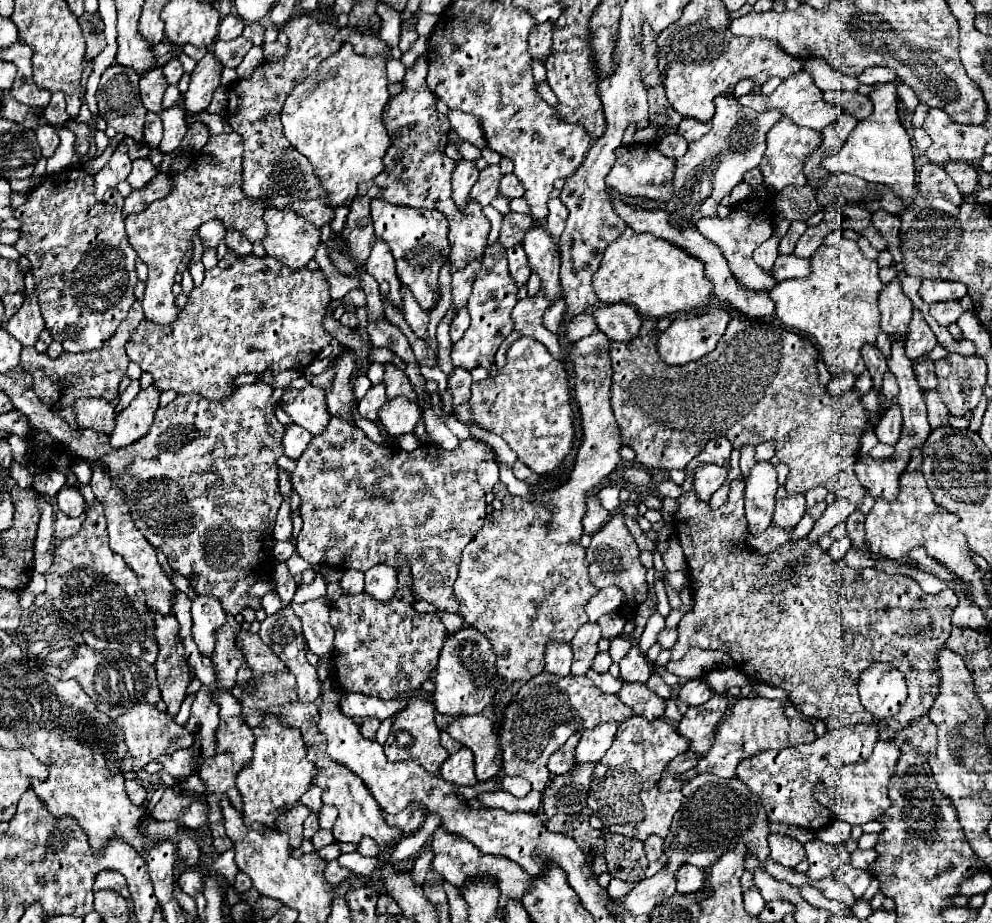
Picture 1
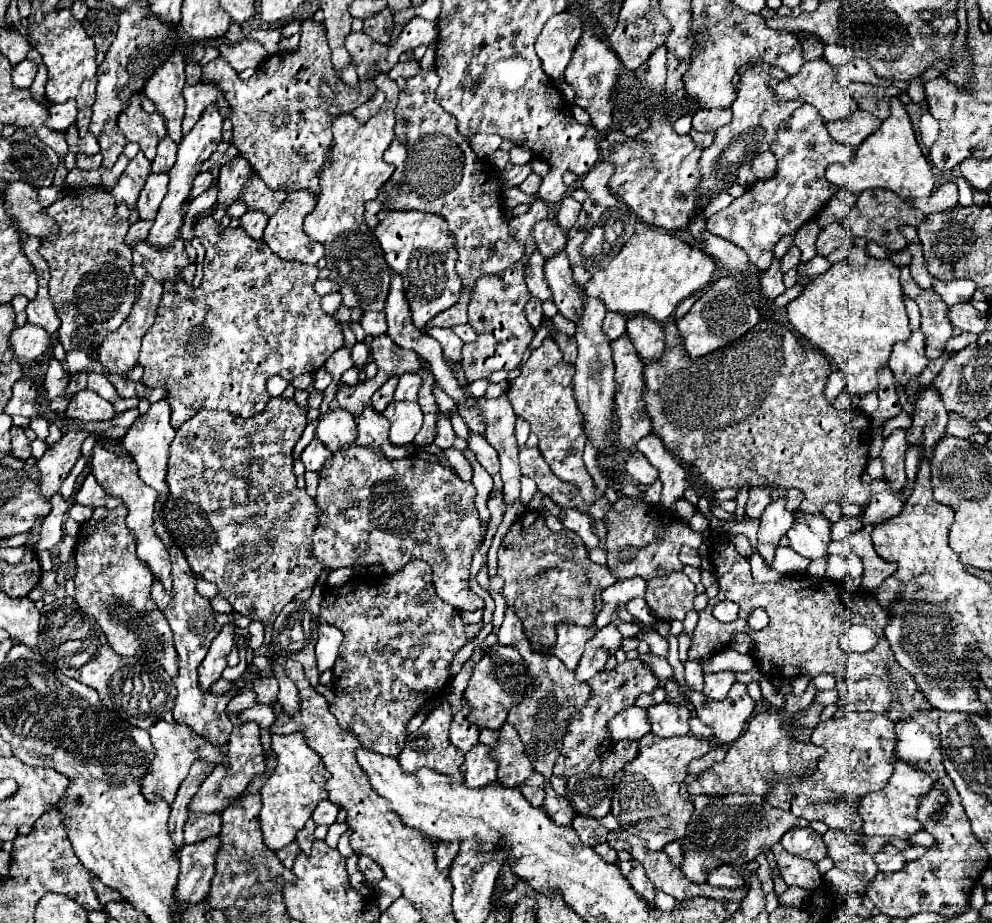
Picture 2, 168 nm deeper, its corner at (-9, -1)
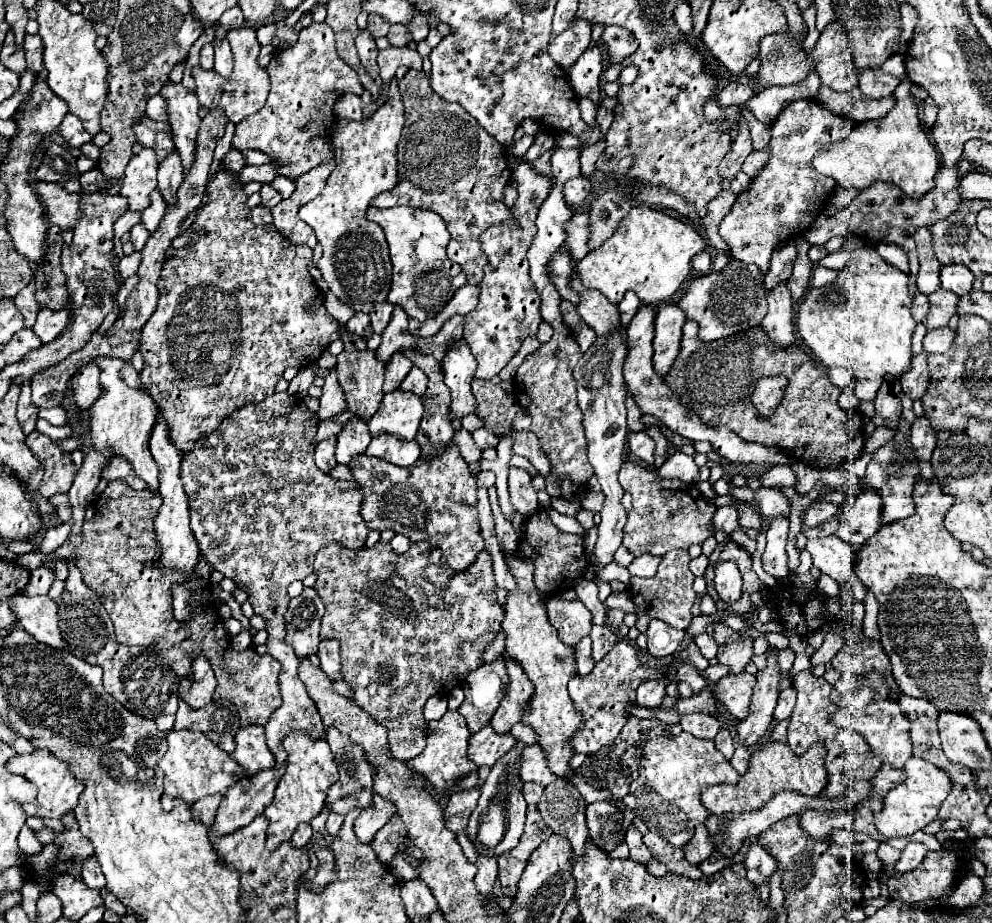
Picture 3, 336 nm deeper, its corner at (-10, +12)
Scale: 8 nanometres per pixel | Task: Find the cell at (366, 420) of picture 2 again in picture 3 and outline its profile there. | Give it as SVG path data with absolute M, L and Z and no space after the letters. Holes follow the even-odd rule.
M385 432L373 436L371 444L367 446L365 452L369 456L383 458L383 460L387 460L391 464L397 464L397 466L413 466L421 456L419 444L415 440L403 442L397 436L385 434Z

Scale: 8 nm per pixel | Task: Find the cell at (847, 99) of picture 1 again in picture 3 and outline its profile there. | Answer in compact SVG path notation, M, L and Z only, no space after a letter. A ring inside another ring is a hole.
M861 68L857 76L859 76L861 92L867 98L875 98L875 100L891 96L893 90L899 86L899 78L883 74L881 70L875 70L875 68Z

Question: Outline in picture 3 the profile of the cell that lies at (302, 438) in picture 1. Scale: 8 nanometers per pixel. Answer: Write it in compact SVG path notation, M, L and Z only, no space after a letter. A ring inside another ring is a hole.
M323 440L315 446L315 452L313 452L313 458L315 458L315 464L321 472L329 472L333 466L337 466L335 462L335 442L333 440Z

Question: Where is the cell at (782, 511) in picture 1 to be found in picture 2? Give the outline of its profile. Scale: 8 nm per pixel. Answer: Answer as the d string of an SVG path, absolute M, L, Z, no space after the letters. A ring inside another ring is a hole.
M804 513L804 517L788 531L788 539L790 547L802 557L808 557L810 561L824 559L828 557L830 523L820 513Z

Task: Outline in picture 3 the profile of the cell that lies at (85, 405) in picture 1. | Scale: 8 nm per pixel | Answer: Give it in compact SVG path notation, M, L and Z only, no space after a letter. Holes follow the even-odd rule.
M95 364L81 366L81 370L71 378L71 388L73 388L75 404L81 410L91 408L103 394L103 386L99 382L99 368Z

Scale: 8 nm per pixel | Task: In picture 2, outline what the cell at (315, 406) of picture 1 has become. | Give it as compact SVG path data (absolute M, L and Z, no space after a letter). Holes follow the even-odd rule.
M328 411L324 419L318 421L316 437L334 453L342 449L344 445L352 445L358 437L356 431L356 421L350 413L346 411Z

